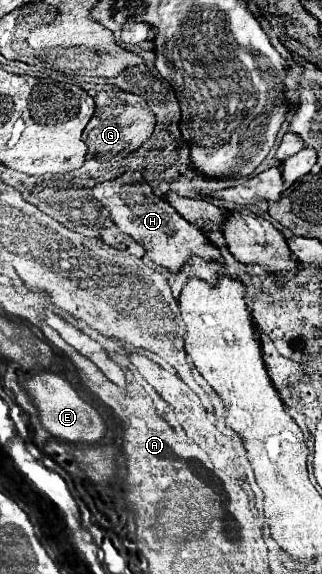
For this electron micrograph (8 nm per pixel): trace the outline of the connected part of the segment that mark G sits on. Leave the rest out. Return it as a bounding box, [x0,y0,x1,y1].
[83,90,155,160]

